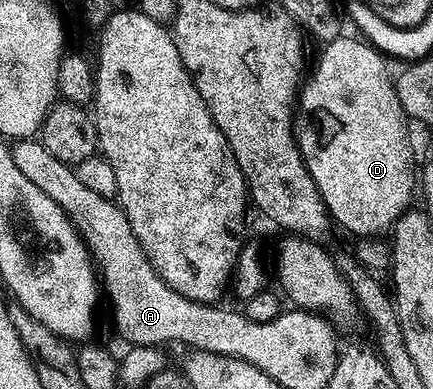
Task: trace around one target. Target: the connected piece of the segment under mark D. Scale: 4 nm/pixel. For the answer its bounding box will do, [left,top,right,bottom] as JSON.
[296,35,416,239]

